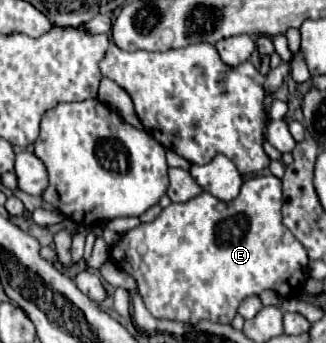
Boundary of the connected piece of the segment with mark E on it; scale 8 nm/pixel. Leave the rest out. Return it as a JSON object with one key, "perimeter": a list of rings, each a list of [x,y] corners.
{"perimeter":[[[261,175],[245,181],[241,193],[231,203],[223,203],[205,191],[187,203],[171,203],[155,221],[143,223],[121,235],[111,247],[111,257],[137,281],[143,303],[155,319],[171,319],[187,325],[199,321],[231,323],[241,301],[257,297],[267,289],[283,299],[295,297],[295,289],[307,279],[309,263],[305,247],[281,221],[281,181],[275,175]]]}

